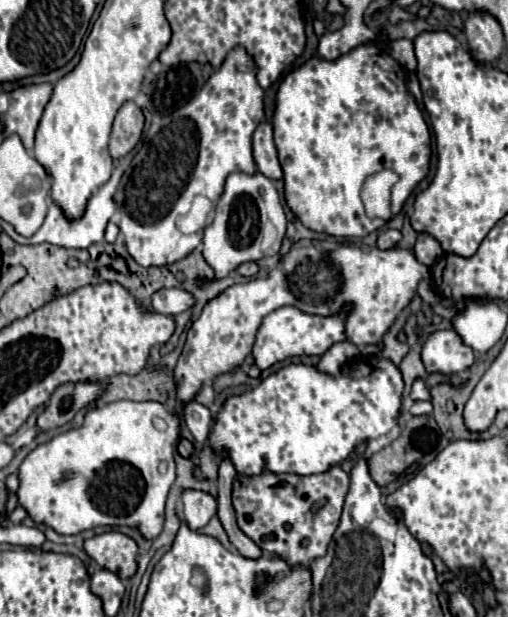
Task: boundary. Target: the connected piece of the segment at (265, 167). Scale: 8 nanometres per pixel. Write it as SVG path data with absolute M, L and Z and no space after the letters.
M261 122L253 134L253 158L255 158L257 170L263 176L271 180L283 178L283 170L277 160L277 150L273 144L273 128L269 122Z

